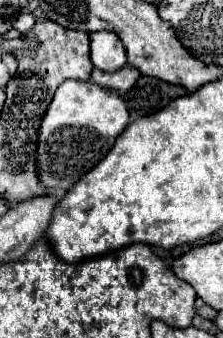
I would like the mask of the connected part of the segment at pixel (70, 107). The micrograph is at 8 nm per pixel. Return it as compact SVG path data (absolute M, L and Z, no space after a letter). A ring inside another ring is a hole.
M65 81L43 117L37 143L39 179L49 189L71 189L79 177L89 173L113 147L115 139L129 125L125 101L91 81Z

